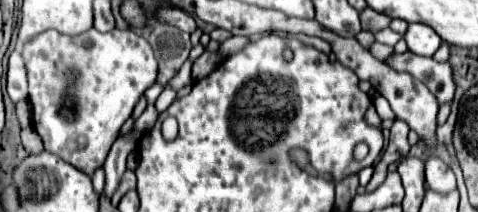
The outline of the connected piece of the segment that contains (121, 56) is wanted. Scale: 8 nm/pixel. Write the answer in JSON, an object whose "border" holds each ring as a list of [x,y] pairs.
{"border":[[[92,28],[80,36],[64,36],[56,30],[46,30],[24,44],[22,54],[28,70],[32,122],[44,142],[44,150],[64,158],[86,176],[92,176],[94,170],[104,164],[110,146],[118,138],[122,124],[130,118],[138,98],[156,82],[158,62],[150,44],[132,30],[118,28],[106,34]]]}

